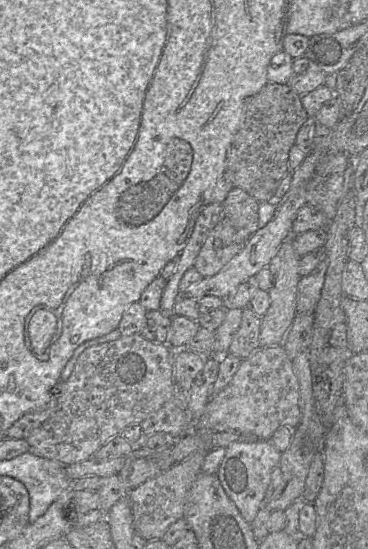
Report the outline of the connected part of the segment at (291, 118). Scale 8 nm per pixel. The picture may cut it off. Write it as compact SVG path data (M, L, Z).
M267 82L244 105L244 121L227 152L226 174L234 187L243 189L258 202L274 201L276 190L290 170L288 160L299 129L309 122L301 97L288 84Z

